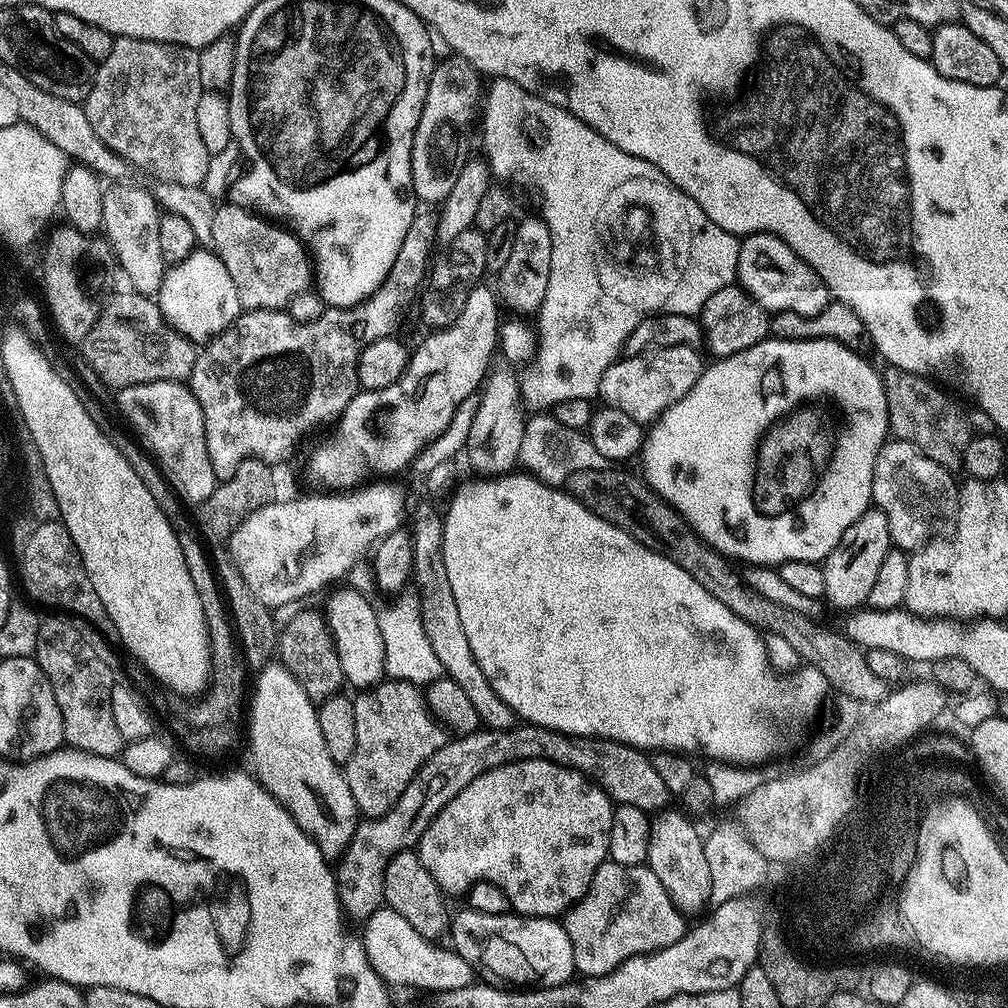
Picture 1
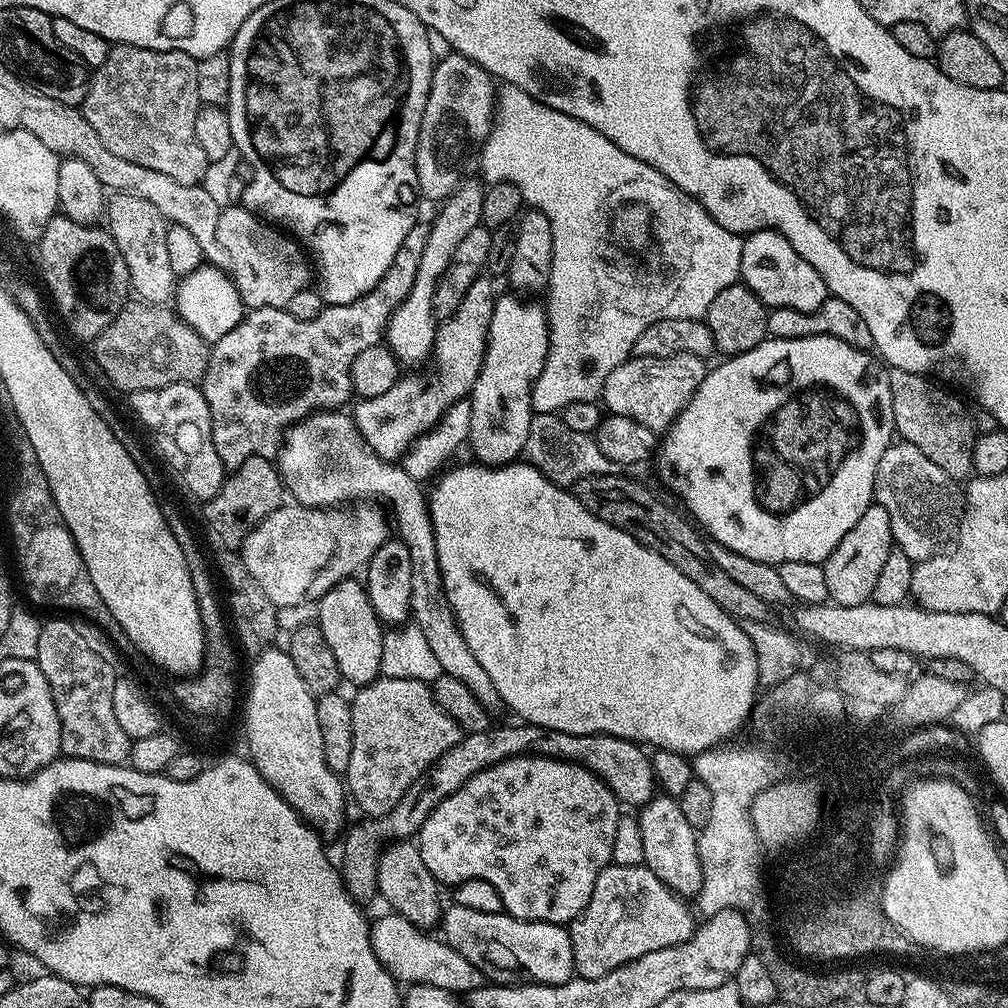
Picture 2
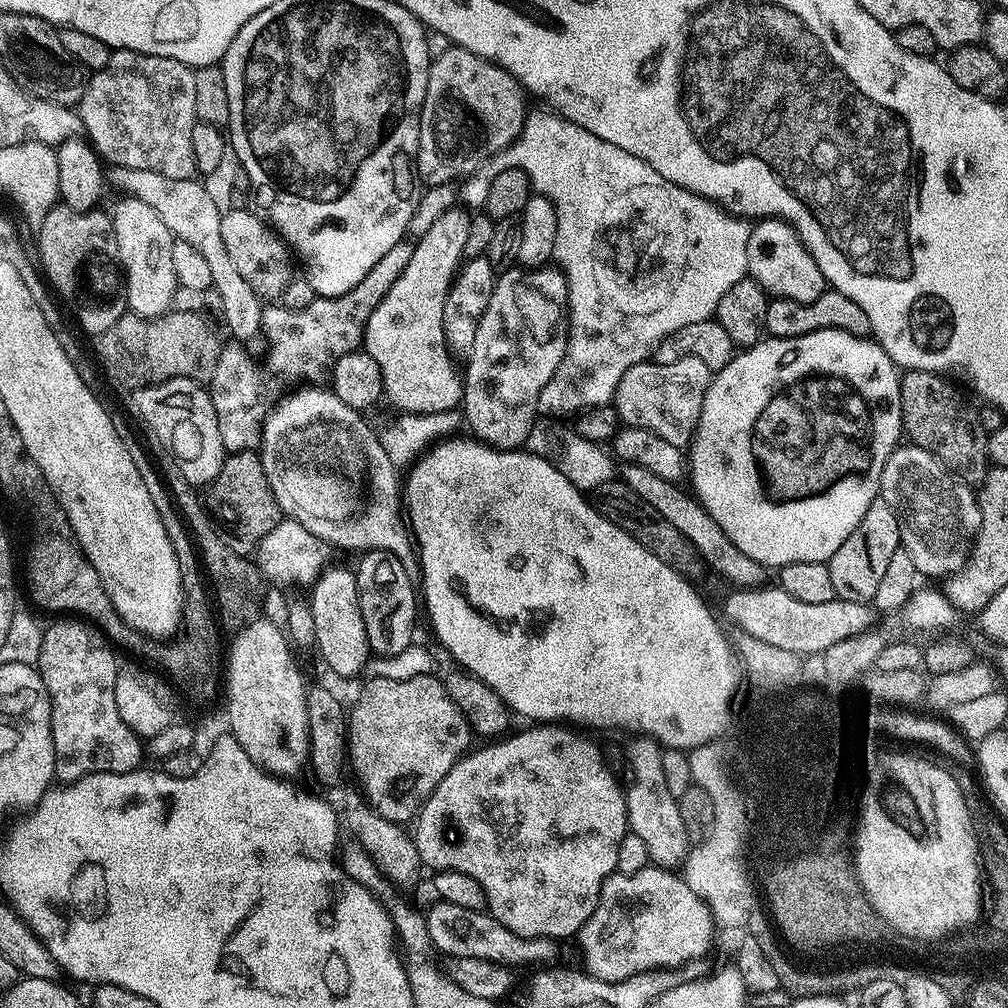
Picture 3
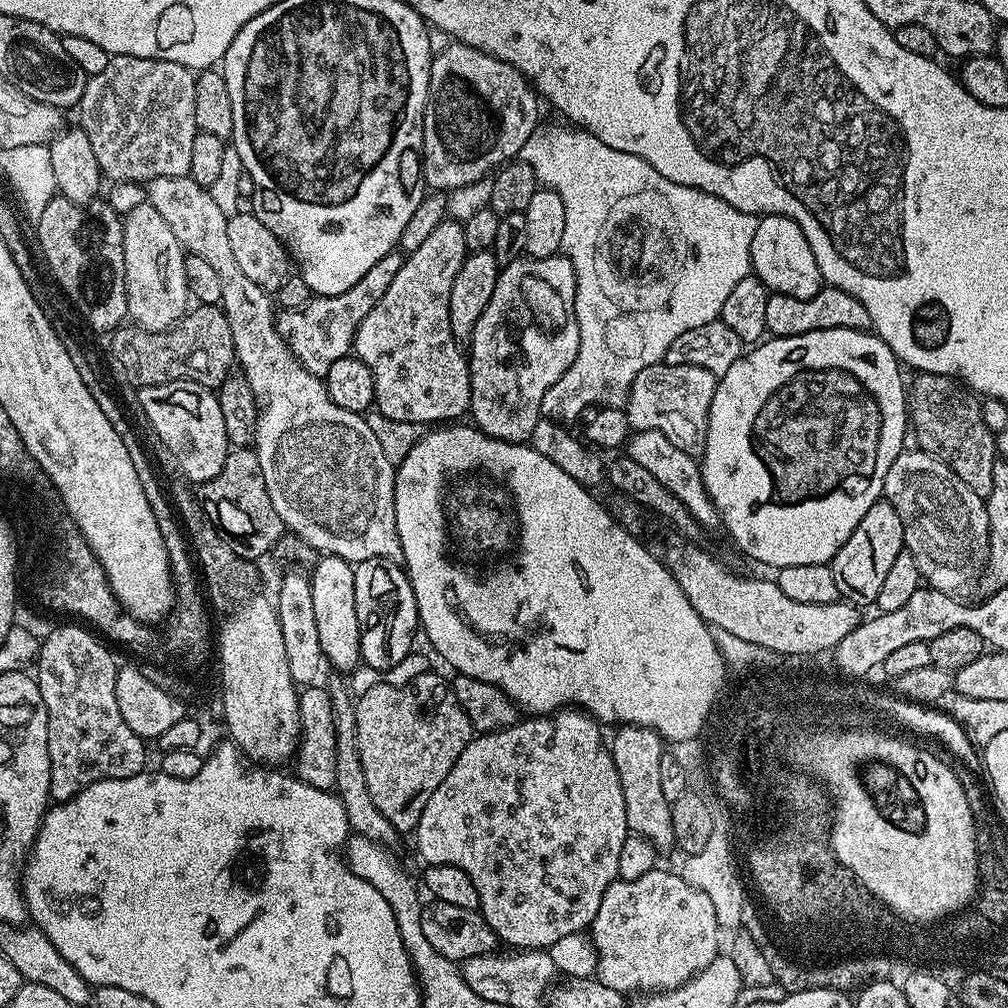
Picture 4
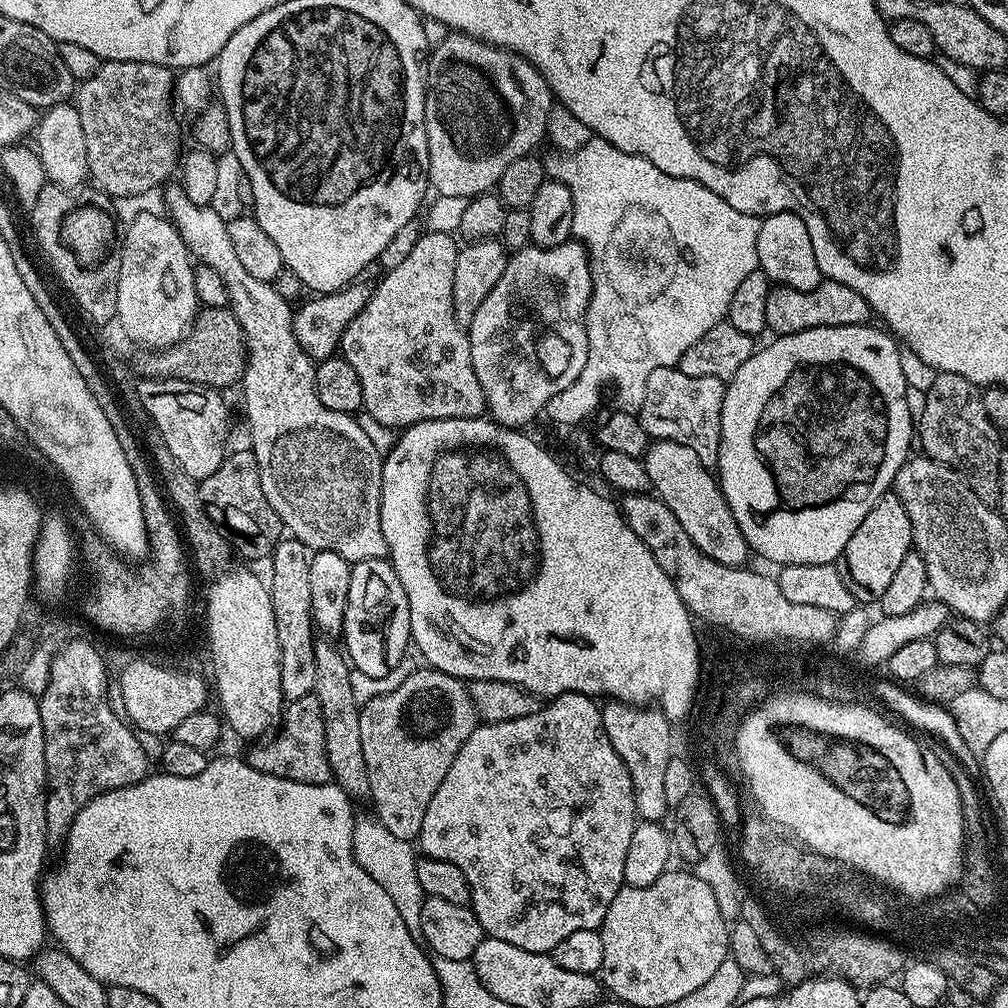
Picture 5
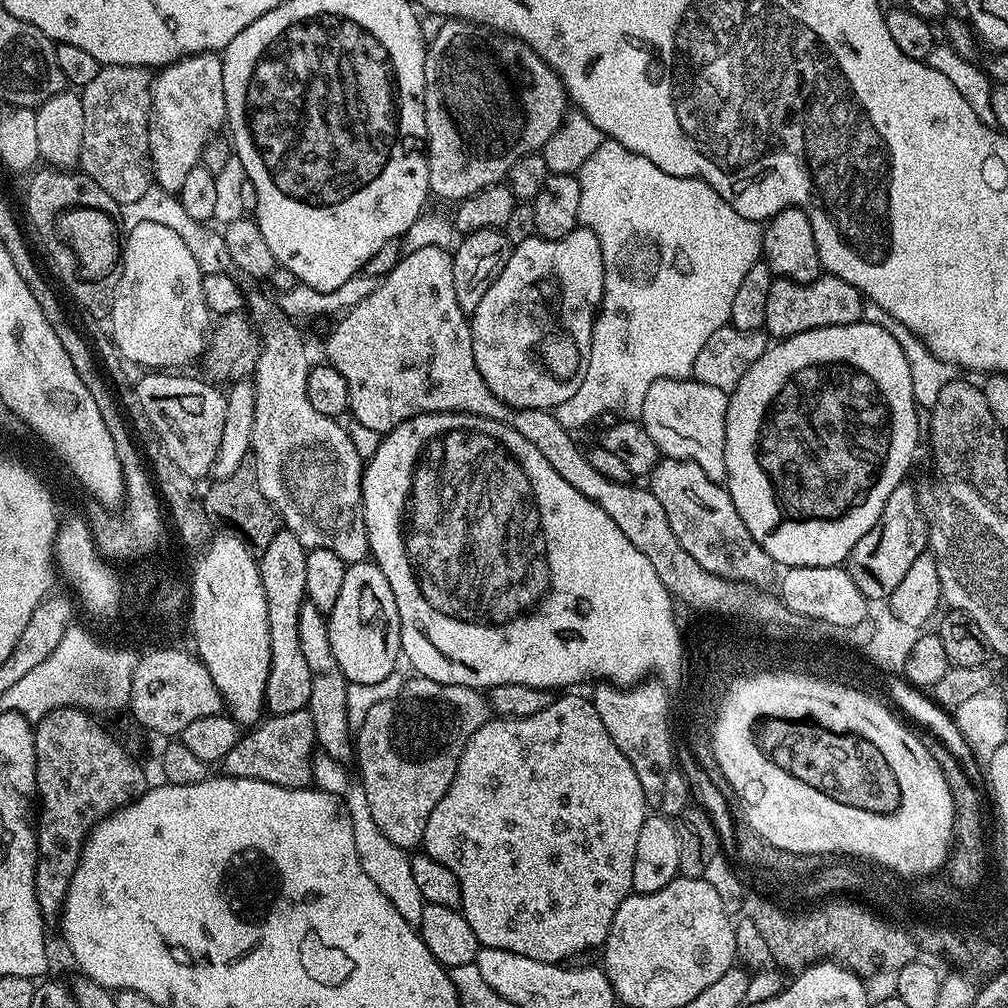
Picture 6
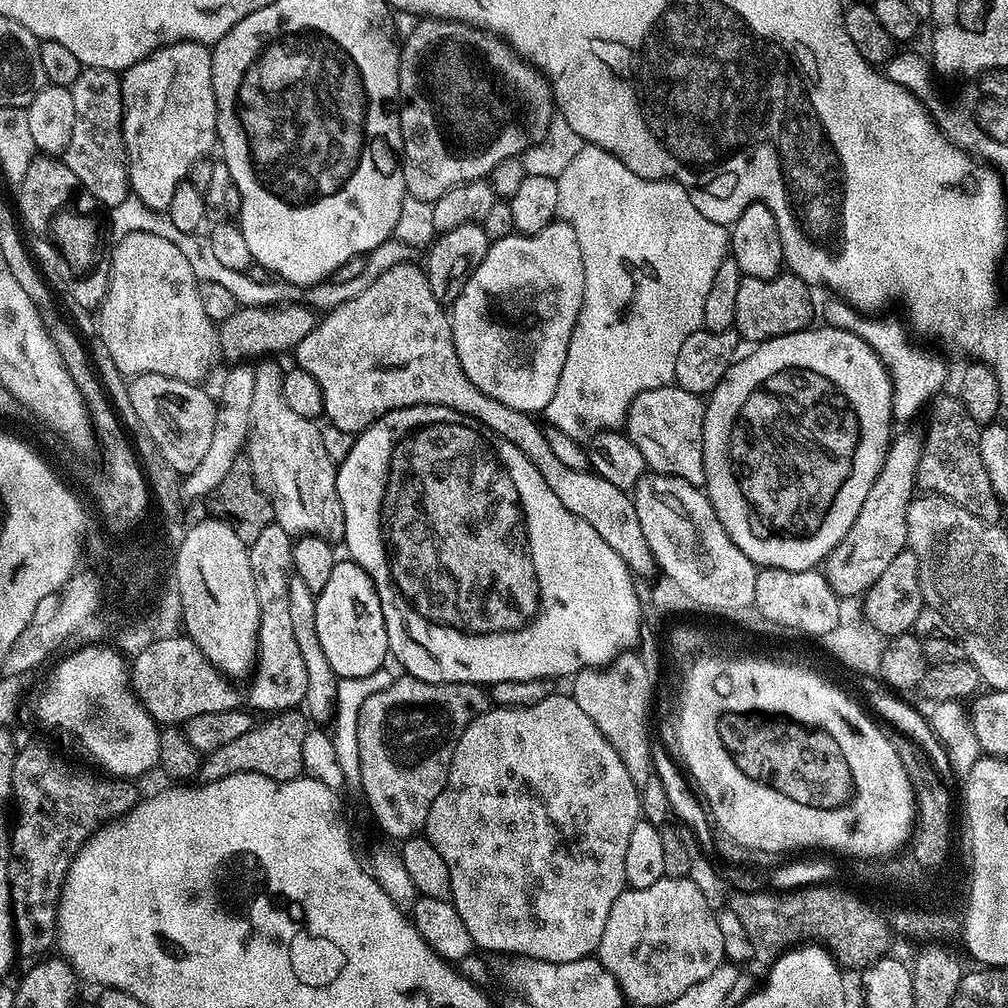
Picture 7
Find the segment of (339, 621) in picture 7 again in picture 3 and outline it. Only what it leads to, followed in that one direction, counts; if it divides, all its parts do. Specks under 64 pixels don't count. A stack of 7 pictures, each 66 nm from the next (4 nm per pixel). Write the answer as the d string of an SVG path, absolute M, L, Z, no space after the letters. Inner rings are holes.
M387 550L367 551L356 566L360 609L366 622L368 645L381 657L394 656L413 643L412 628L416 620L416 590L402 562Z

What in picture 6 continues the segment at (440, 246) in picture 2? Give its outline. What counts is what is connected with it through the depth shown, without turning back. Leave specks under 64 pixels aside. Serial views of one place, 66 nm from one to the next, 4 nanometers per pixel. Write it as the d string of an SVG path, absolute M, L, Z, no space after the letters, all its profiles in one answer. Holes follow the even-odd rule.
M425 246L420 250L414 250L400 257L397 265L390 270L387 276L379 281L375 290L368 297L362 298L361 301L352 308L347 309L339 317L341 320L337 322L336 329L328 336L328 356L326 356L326 360L332 367L337 368L342 374L342 378L346 378L348 383L348 406L351 415L356 415L356 420L362 427L369 428L372 432L380 432L379 434L387 434L397 424L410 419L412 416L421 416L427 412L464 412L467 416L481 416L487 420L510 421L513 428L527 429L528 416L523 411L513 411L508 405L503 404L489 390L482 376L478 374L478 366L474 362L474 350L472 349L470 320L466 312L464 316L463 310L460 309L460 304L456 301L456 295L458 295L458 289L454 282L454 274L452 273L451 255L445 249L438 246Z

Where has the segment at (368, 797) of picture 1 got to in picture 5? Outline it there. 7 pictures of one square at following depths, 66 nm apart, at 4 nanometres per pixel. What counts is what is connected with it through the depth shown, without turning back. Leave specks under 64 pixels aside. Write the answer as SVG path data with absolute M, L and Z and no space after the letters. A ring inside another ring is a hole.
M427 666L417 667L398 689L373 697L373 700L365 699L360 709L362 755L366 757L372 791L370 804L376 807L375 818L386 826L386 830L390 830L390 834L394 834L394 838L415 841L422 830L422 818L426 818L430 798L434 798L438 786L442 786L442 778L446 778L454 758L458 758L462 742L466 742L466 738L470 738L472 731L478 727L475 703L465 681Z

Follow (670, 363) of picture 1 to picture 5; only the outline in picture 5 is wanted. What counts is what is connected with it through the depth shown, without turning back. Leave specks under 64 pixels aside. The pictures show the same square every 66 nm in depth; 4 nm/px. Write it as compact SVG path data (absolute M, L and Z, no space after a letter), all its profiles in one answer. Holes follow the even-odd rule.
M679 367L654 370L654 374L646 378L646 394L638 413L640 425L648 431L649 437L690 446L709 470L715 469L720 453L720 419L725 387L725 381L691 376L681 372Z

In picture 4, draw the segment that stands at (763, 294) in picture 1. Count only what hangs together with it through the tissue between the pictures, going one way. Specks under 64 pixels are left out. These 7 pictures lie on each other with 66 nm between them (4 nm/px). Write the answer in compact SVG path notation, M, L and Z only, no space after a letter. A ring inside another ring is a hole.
M766 216L757 223L754 230L754 242L750 246L752 272L768 288L769 293L781 292L794 298L814 298L825 287L824 276L818 270L814 250L806 242L806 234L794 222L785 216Z

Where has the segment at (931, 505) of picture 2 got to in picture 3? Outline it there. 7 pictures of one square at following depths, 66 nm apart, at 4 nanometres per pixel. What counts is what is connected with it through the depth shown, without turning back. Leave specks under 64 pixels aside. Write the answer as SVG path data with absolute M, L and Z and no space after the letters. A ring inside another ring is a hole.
M897 446L890 454L890 458L886 458L886 466L882 466L878 496L879 499L890 502L890 510L894 510L894 514L898 518L900 547L910 554L917 573L921 577L944 578L948 576L944 568L950 569L951 573L963 568L964 564L960 560L960 556L969 556L970 553L970 545L964 540L964 536L968 536L968 532L964 532L964 528L973 528L979 532L984 515L980 512L977 493L964 481L953 476L935 456L931 456L925 448L904 447Z

